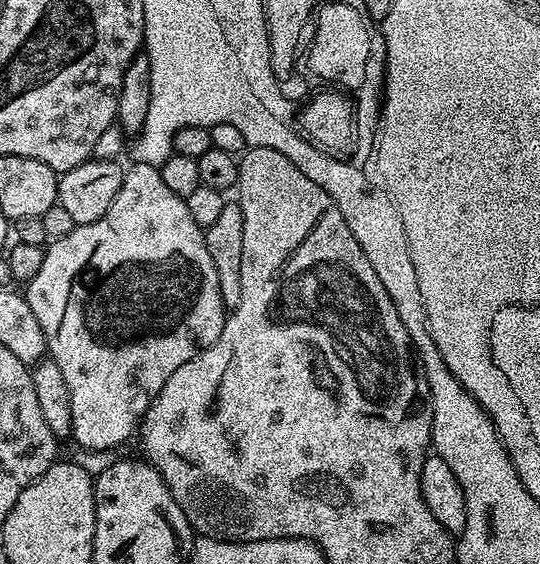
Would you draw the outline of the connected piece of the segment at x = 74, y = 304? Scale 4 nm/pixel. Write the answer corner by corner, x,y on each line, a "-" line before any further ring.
135,162
128,165
123,171
121,180
121,192
117,192
117,200
109,204
109,212
101,216
101,220
93,220
93,224
76,226
69,236
54,239
44,249
41,268
37,276
26,283
25,297
29,308
33,308
33,316
37,316
37,324
41,324
41,332
45,332
47,341
47,354
50,361
61,368
65,375
65,384
69,384
69,404
73,412
73,424
71,425
71,438
79,446
87,450
111,450
119,446
127,437
136,433
137,427
143,420
143,414
153,404
153,400
165,388
165,380
181,368
193,356
197,356
201,350
209,348
217,336
221,336
221,328
225,321
225,307
221,300
221,284
217,284
217,268
213,268
213,259
209,256
209,248
205,237
204,227
189,216
186,198
177,196
161,180
159,167

